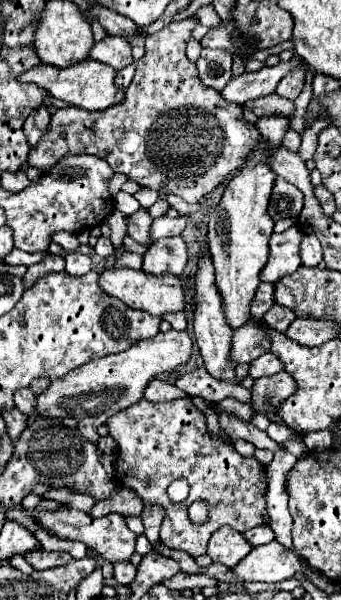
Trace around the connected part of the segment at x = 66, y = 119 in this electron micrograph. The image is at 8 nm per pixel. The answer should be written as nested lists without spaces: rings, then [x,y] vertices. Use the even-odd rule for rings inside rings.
[[[195,19],[173,21],[161,31],[147,37],[145,55],[135,61],[137,71],[129,89],[125,91],[125,101],[95,113],[75,107],[57,109],[51,115],[47,133],[31,149],[29,165],[39,171],[47,171],[49,165],[55,165],[55,161],[65,155],[97,155],[101,159],[107,159],[115,173],[125,173],[131,181],[137,181],[143,187],[149,187],[161,195],[177,195],[187,203],[197,203],[231,173],[235,173],[243,165],[245,157],[255,151],[259,133],[251,123],[243,121],[243,111],[239,105],[223,101],[223,97],[219,97],[215,89],[207,89],[199,83],[195,63],[191,63],[185,55],[185,45],[195,25]]]

